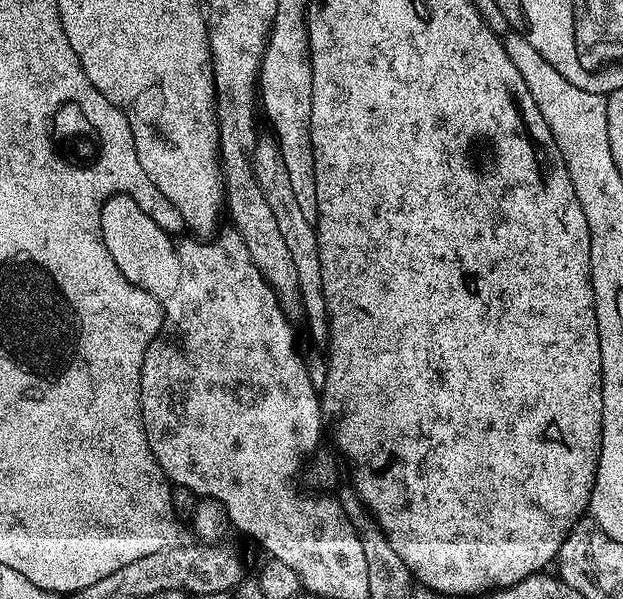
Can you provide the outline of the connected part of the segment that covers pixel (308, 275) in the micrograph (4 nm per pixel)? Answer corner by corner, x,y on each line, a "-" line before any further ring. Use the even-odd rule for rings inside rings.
257,136
252,146
252,170
258,179
258,187
262,187
262,195
266,195
266,203
270,203
270,211
274,211
274,219
278,219
278,227
284,236
286,247
290,250
290,256
294,259
294,268
298,270
298,285
300,287
300,302
304,315
308,315
308,327
312,331
312,337
320,343
328,340
328,308
322,291
322,263
318,255
318,239
316,238
316,226
313,221
306,219
306,214
298,208
298,199
294,196
294,190
290,183
290,171
286,169
286,163
280,154
280,144
275,136

